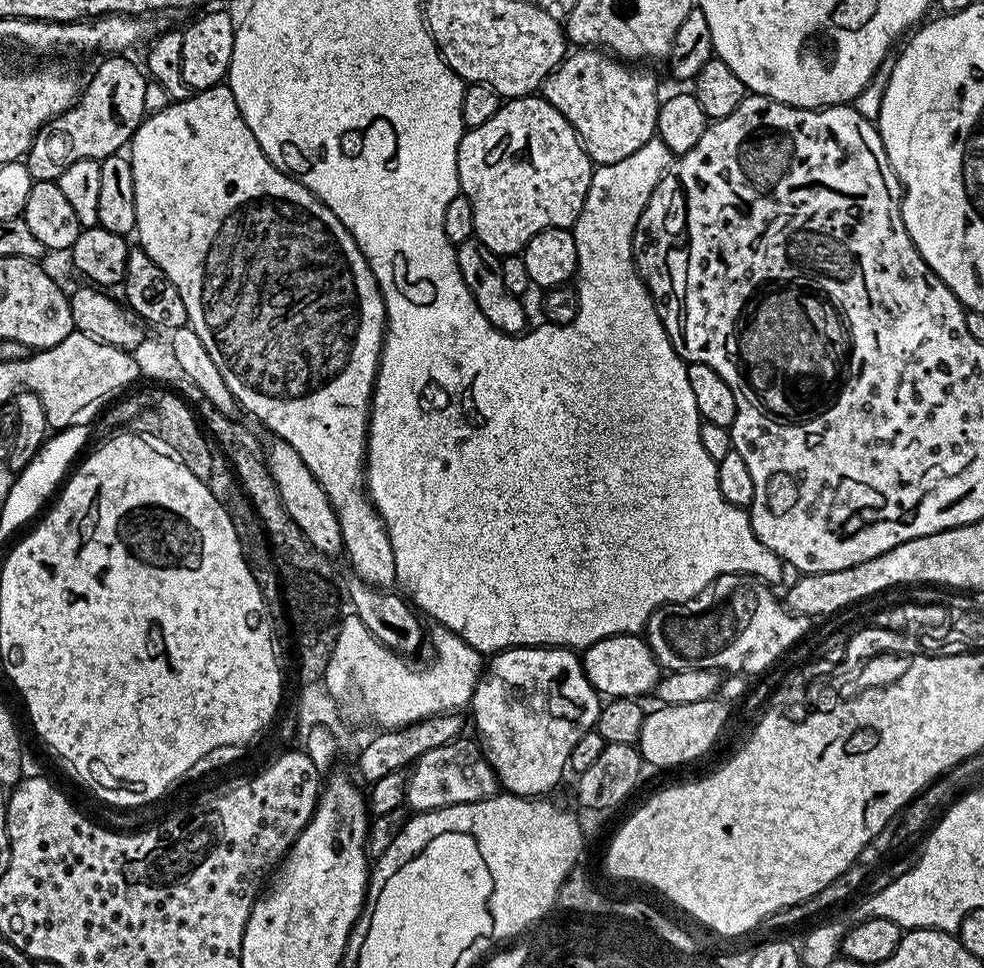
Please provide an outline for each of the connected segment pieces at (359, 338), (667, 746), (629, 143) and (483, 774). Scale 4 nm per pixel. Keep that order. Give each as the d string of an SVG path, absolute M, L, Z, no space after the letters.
M227 86L203 89L199 94L189 95L186 100L169 103L161 112L145 115L143 122L130 141L130 159L134 174L134 196L136 198L136 231L140 236L139 247L143 248L153 262L159 266L174 282L178 294L182 294L182 302L186 306L188 324L202 338L202 346L206 346L206 354L214 358L214 366L218 366L218 374L222 374L222 382L230 390L233 401L240 404L256 420L261 420L273 433L275 439L284 440L306 462L310 474L322 486L332 504L334 514L340 523L340 533L344 539L343 551L348 552L348 560L359 579L373 584L378 590L388 590L396 584L394 570L394 550L390 546L388 531L380 520L376 509L372 507L363 487L356 488L356 479L361 479L366 468L366 429L372 403L372 390L376 383L376 370L380 367L380 350L386 335L386 317L384 315L384 298L380 295L380 287L370 270L368 260L362 250L354 242L354 238L334 218L334 214L306 186L302 186L293 176L282 168L276 168L270 158L258 146L258 138L246 126L242 114Z
M719 698L702 702L686 702L686 706L656 706L642 722L638 747L645 765L672 768L675 764L688 764L704 756L716 744L724 723L728 720L729 705Z
M576 50L573 56L572 53L565 55L542 85L544 99L550 102L550 106L554 106L554 110L558 110L558 114L562 114L562 118L566 118L566 122L570 122L596 166L622 162L622 158L630 158L634 150L649 144L656 136L656 115L660 109L658 95L656 96L656 80L650 73L631 72L624 65L627 63L603 54L608 55L600 50Z
M457 738L438 746L436 750L426 750L411 765L407 773L408 790L406 793L406 804L413 813L433 812L436 808L445 808L455 804L473 804L479 800L491 800L497 795L498 781L496 775L492 773L492 767L488 765L488 759L475 739L464 740Z

